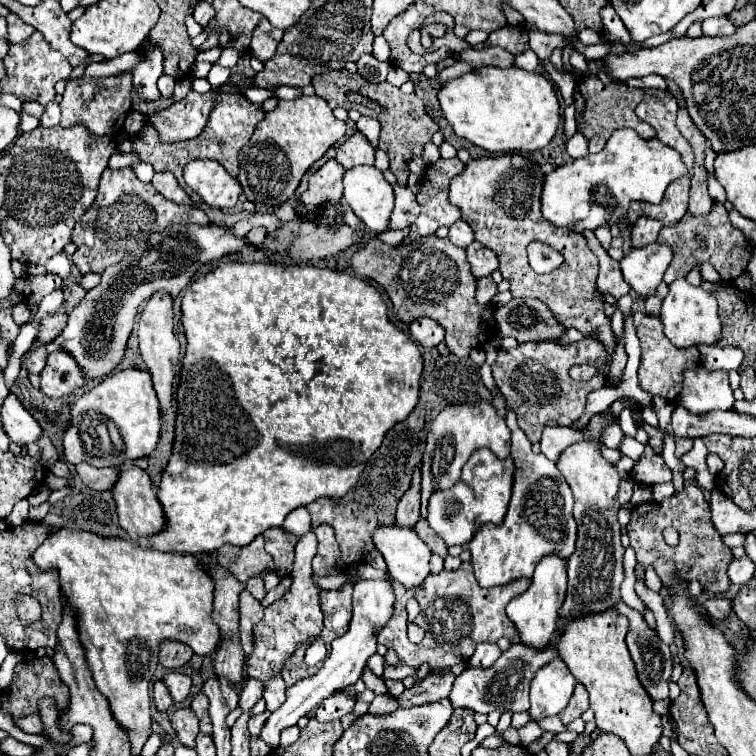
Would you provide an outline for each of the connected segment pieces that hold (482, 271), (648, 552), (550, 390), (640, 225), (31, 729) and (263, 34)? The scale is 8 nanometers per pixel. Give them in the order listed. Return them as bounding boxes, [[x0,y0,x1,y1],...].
[[465,242,499,278],[627,484,733,594],[493,338,605,432],[631,216,663,248],[14,714,43,734],[251,18,283,62]]

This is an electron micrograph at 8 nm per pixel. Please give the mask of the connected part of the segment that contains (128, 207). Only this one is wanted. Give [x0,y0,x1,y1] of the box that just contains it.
[71,170,195,274]

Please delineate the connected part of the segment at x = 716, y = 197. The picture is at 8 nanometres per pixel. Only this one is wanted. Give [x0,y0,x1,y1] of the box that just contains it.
[709,176,727,204]

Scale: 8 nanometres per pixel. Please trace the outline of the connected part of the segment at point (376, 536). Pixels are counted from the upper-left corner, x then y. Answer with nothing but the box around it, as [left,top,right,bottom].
[373,524,431,588]

